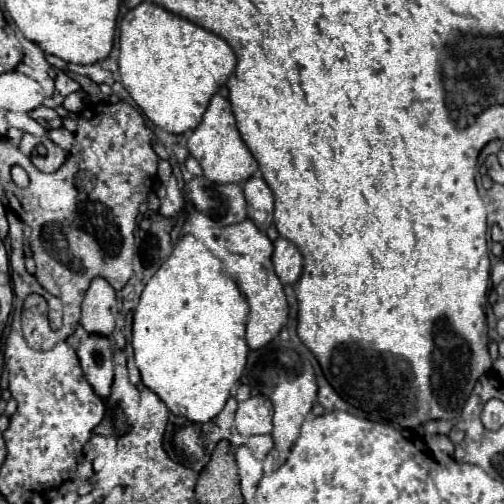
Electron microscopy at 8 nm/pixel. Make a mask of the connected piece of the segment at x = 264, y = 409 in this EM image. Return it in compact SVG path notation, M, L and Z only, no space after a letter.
M257 395L239 403L235 411L235 425L243 437L271 433L273 429L273 405L267 397Z

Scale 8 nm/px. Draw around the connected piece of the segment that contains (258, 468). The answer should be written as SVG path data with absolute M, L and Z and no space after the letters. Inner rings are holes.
M247 445L235 447L235 459L237 459L237 467L239 467L239 483L241 483L245 499L249 501L255 495L257 483L263 475L263 463L251 453L251 449Z

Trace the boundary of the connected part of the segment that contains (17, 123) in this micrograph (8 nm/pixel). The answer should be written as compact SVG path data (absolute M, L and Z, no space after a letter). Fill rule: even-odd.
M9 113L9 121L11 121L11 125L13 127L17 127L17 129L21 129L21 131L27 131L27 133L33 133L33 135L39 135L39 137L43 137L45 135L45 129L37 123L37 121L33 121L27 113Z

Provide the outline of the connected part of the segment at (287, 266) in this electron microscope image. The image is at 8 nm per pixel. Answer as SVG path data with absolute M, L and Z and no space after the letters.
M279 237L275 241L275 253L273 263L279 279L285 285L295 285L303 273L303 255L297 249L297 245L285 237Z

